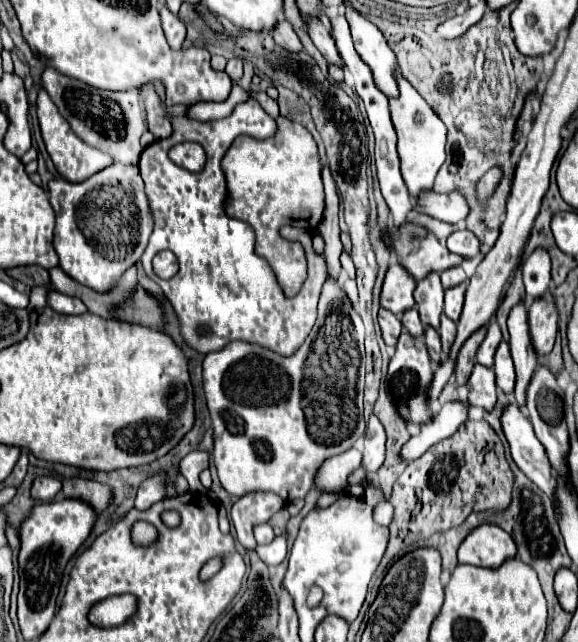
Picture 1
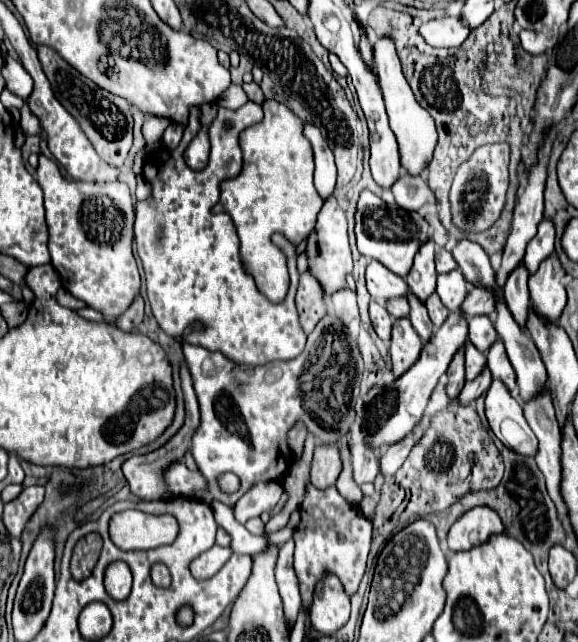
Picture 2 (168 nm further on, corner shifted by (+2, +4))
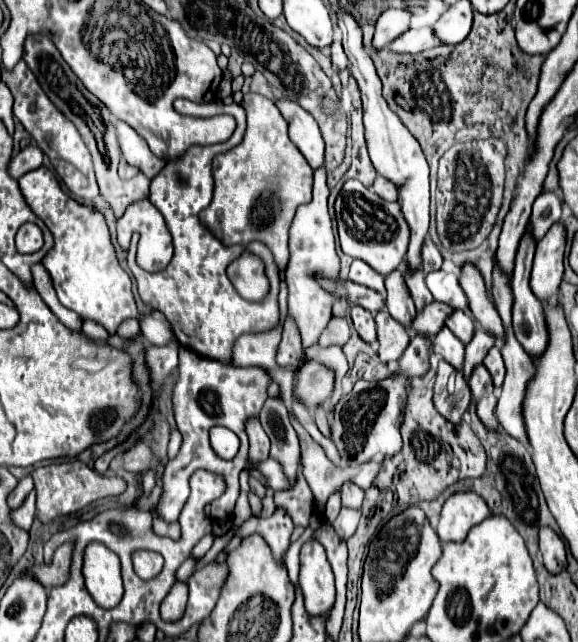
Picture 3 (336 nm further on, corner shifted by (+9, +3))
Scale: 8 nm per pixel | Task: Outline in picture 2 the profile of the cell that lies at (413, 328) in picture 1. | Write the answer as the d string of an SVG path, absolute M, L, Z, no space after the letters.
M393 297L393 299L389 299L389 301L385 303L385 307L387 307L389 315L395 317L395 319L409 315L409 303L407 303L405 297Z

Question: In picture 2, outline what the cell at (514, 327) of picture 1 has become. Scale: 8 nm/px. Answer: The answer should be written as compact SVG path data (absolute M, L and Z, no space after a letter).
M521 261L521 265L517 269L513 269L513 273L509 273L509 277L505 281L505 289L503 289L507 307L509 307L509 311L513 311L513 317L521 327L525 327L527 311L529 311L527 277L529 277L529 271L525 269L525 263Z

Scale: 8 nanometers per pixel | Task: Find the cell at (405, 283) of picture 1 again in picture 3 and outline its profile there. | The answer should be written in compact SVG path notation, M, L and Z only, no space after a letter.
M354 260L352 266L350 266L350 280L356 282L356 284L362 284L366 288L372 288L376 290L378 294L386 294L386 288L384 288L384 276L380 276L376 270L372 270L366 262L362 260Z

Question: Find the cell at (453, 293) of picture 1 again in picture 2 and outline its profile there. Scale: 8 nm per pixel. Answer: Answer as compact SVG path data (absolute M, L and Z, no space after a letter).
M459 269L445 273L445 275L437 275L437 295L441 297L443 305L453 313L453 309L459 309L463 299L469 293L469 285L465 283L465 277Z

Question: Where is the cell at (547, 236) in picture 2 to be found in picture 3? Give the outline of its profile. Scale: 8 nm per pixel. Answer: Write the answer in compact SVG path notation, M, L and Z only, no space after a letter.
M544 192L534 200L532 216L530 216L530 236L538 242L544 238L544 234L550 230L550 226L558 224L562 220L562 206L560 198L556 194Z

